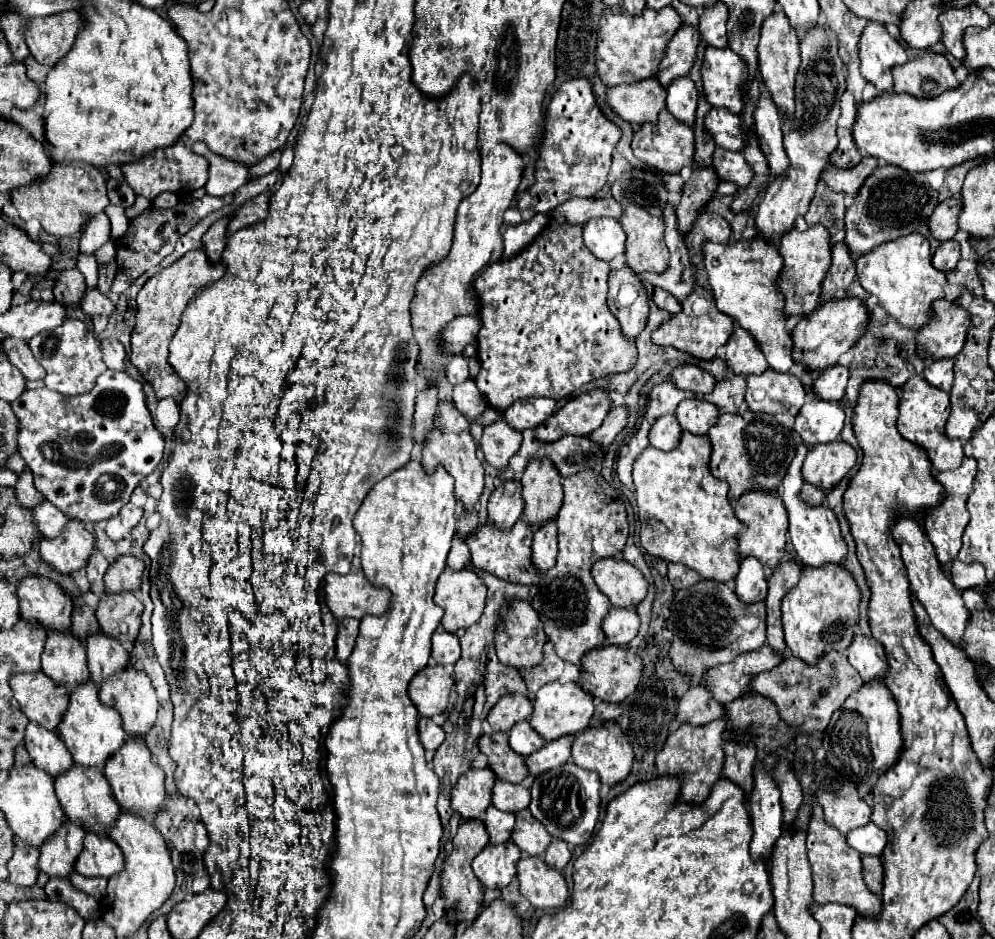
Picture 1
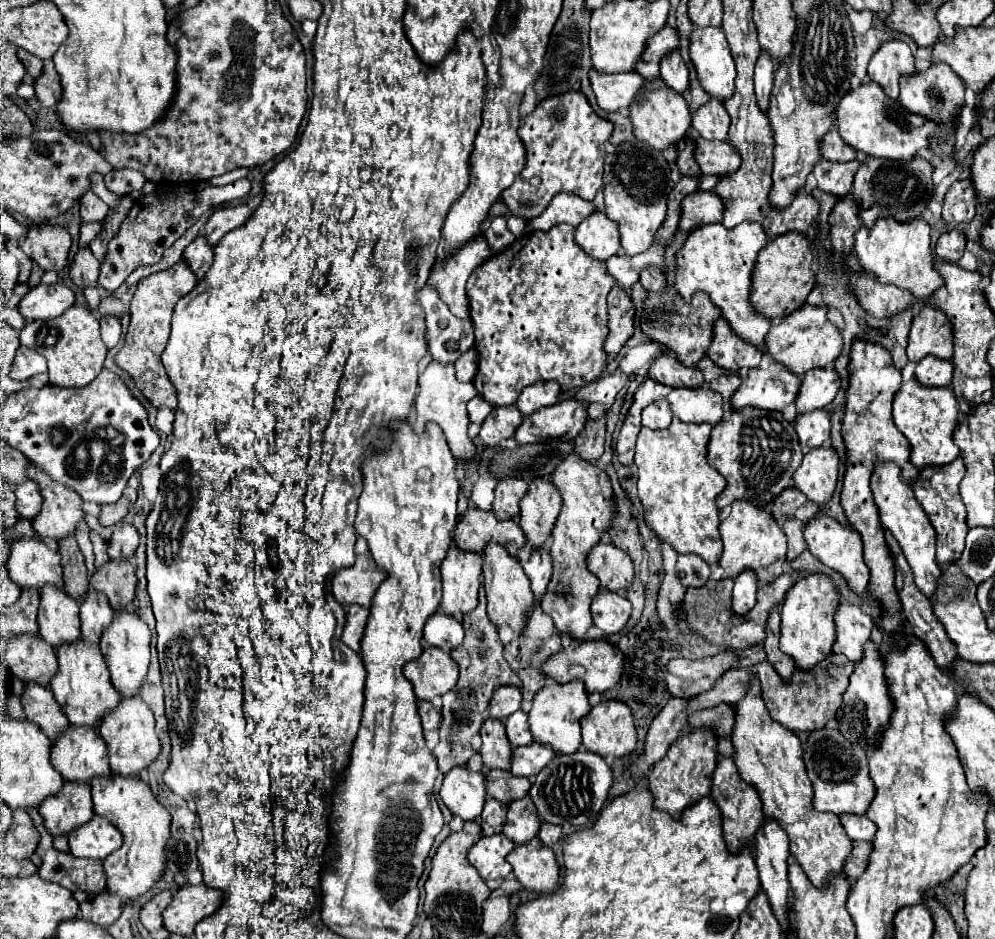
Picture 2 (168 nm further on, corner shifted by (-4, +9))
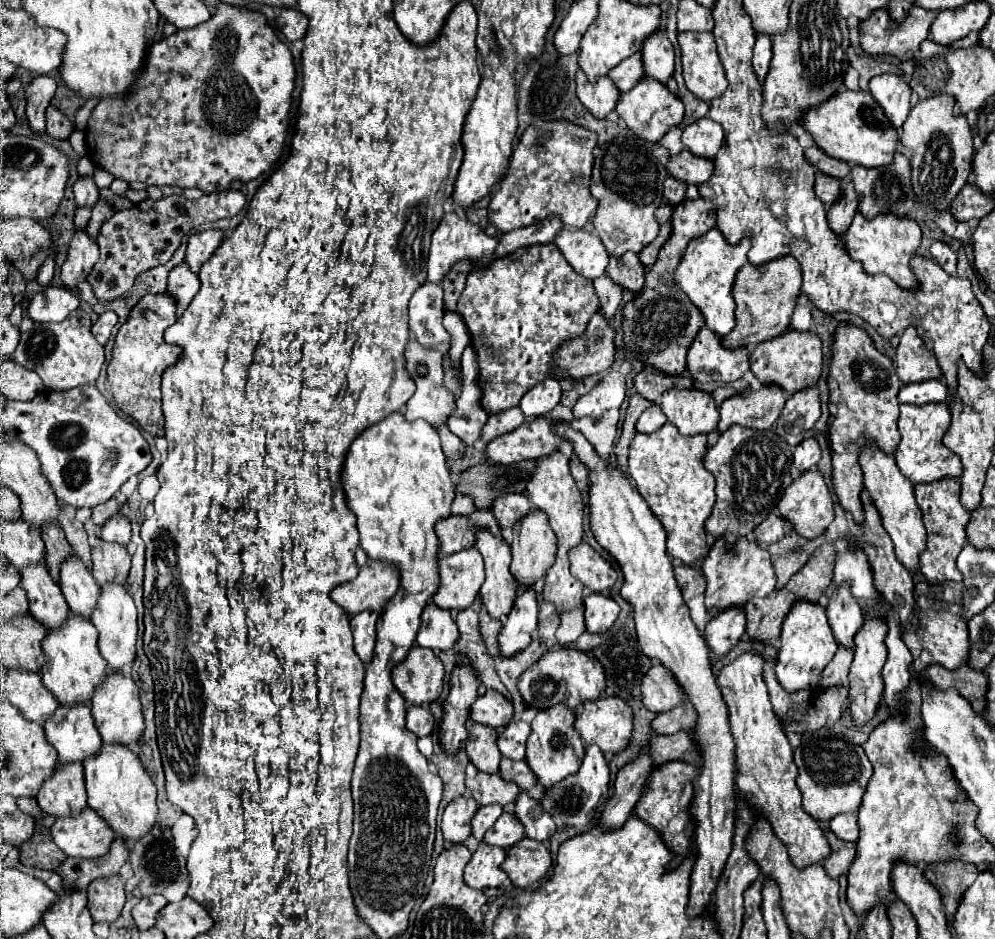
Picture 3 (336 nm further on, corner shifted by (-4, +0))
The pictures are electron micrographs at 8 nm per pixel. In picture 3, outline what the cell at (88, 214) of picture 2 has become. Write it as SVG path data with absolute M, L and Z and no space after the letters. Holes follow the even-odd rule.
M78 178L78 182L74 184L74 196L76 196L78 206L94 208L96 200L98 200L98 188L96 188L94 180L92 178Z

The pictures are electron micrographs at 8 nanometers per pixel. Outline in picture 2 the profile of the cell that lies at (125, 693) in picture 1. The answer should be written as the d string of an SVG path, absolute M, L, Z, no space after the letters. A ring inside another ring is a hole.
M132 609L114 611L112 623L102 633L100 649L102 649L102 655L110 669L110 679L112 679L112 685L116 687L116 691L122 697L138 695L138 689L140 689L142 681L146 679L148 663L150 663L150 629L136 615L136 611L132 611Z

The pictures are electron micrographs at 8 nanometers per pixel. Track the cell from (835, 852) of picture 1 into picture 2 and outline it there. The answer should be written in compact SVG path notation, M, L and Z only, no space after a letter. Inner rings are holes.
M756 677L750 679L748 691L736 703L734 713L736 723L732 729L732 745L740 777L758 791L764 815L774 819L786 831L790 839L790 853L796 855L806 877L818 887L828 885L828 875L832 871L842 873L844 859L852 851L852 841L844 835L838 815L812 811L812 785L806 777L800 739L770 717L760 695L760 681Z

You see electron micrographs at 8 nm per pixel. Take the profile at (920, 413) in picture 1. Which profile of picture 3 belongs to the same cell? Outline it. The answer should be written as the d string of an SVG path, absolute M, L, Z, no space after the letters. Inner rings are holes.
M944 402L940 404L900 404L900 418L898 418L898 430L902 434L902 440L896 450L896 464L900 472L914 484L920 482L934 482L944 476L958 478L962 474L960 458L956 458L954 452L950 452L942 444L942 436L950 426L950 410Z

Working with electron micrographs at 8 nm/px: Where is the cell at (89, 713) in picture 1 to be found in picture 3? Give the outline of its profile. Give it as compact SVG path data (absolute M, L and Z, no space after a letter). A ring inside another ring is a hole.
M70 614L70 618L60 628L48 630L44 638L44 656L46 656L46 662L40 670L44 686L54 694L54 698L62 706L68 706L68 708L90 702L92 696L96 694L96 688L104 682L108 674L106 660L100 656L100 650L96 648L94 624L76 614Z

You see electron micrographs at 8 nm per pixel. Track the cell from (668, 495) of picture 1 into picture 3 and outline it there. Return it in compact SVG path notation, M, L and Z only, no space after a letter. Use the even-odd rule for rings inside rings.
M668 422L652 434L636 434L628 454L628 474L634 478L652 514L664 526L668 554L680 558L684 564L704 560L706 552L710 552L704 522L716 502L716 484L714 476L702 464L704 454L706 436L682 436L676 426Z

